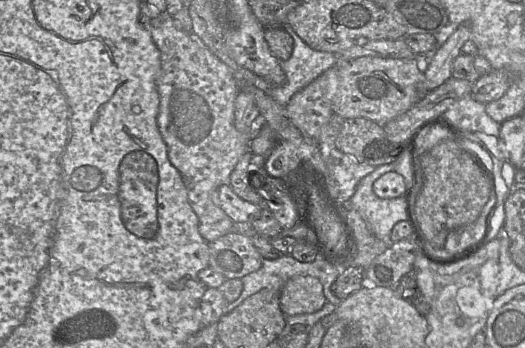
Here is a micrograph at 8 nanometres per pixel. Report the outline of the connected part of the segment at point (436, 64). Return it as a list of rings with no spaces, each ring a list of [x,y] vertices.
[[[468,23],[459,25],[447,41],[428,57],[424,70],[428,89],[433,90],[452,77],[452,65],[461,53],[473,53],[475,47],[470,43],[471,30]]]

